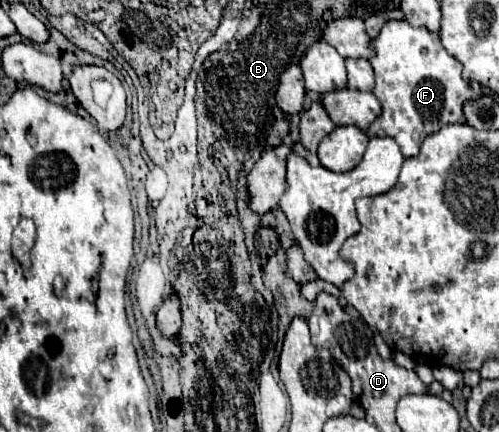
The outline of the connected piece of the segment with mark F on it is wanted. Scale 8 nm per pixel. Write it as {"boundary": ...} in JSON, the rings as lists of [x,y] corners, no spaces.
{"boundary":[[[389,20],[383,24],[377,38],[371,40],[371,48],[375,50],[375,56],[369,58],[369,64],[375,72],[375,88],[371,90],[375,98],[381,102],[381,116],[369,126],[367,136],[369,138],[393,138],[401,146],[401,154],[405,158],[413,158],[419,154],[419,146],[425,140],[425,136],[435,134],[439,128],[447,124],[463,124],[463,104],[469,98],[481,98],[483,90],[477,82],[465,82],[461,78],[461,64],[447,54],[443,48],[439,34],[429,32],[425,26],[411,26],[405,20]]]}

